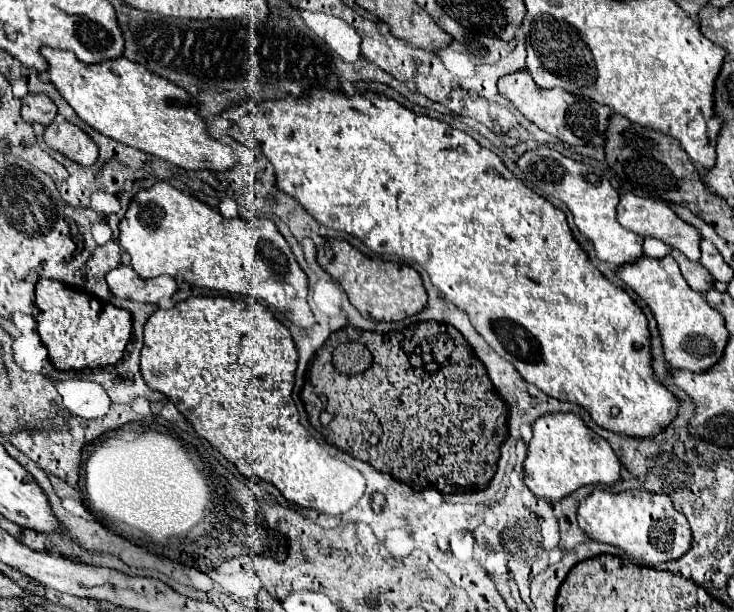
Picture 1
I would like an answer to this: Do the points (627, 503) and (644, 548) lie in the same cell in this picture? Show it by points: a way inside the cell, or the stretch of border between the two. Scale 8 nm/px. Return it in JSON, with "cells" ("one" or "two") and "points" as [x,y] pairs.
{"cells":"one","points":[[636,531]]}

